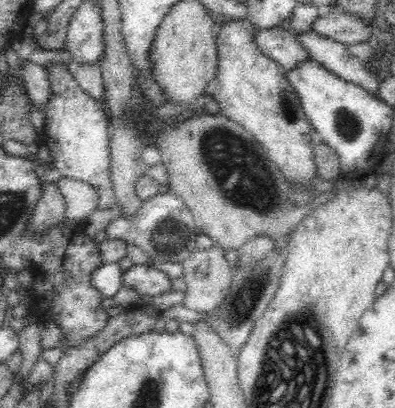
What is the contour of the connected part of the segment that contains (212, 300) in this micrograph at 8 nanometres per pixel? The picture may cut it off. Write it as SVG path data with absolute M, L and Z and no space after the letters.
M212 246L210 249L194 251L182 261L183 278L188 290L181 305L198 312L217 310L230 289L234 270L224 256L224 249Z

